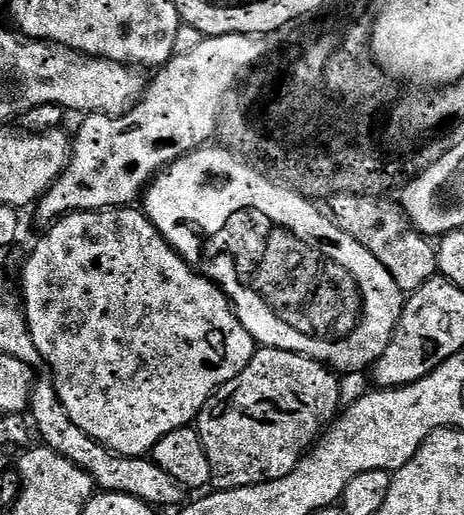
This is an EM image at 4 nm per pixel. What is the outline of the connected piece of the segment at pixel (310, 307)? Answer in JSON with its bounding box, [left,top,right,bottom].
[144,145,404,373]

